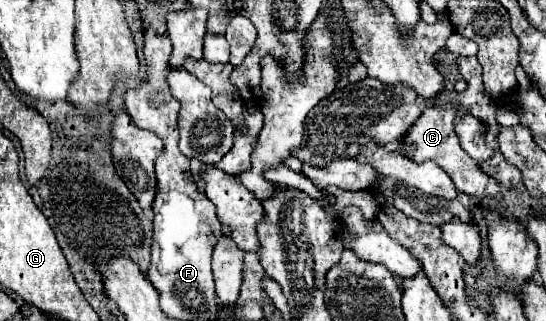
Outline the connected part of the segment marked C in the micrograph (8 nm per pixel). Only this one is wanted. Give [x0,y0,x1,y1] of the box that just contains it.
[403,104,499,198]

